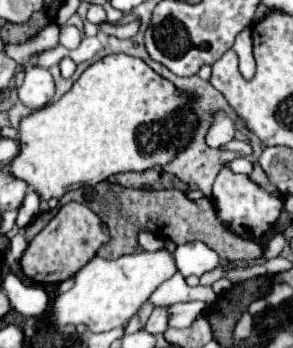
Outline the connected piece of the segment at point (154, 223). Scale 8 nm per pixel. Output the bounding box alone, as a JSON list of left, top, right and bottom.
[50,181,263,261]

